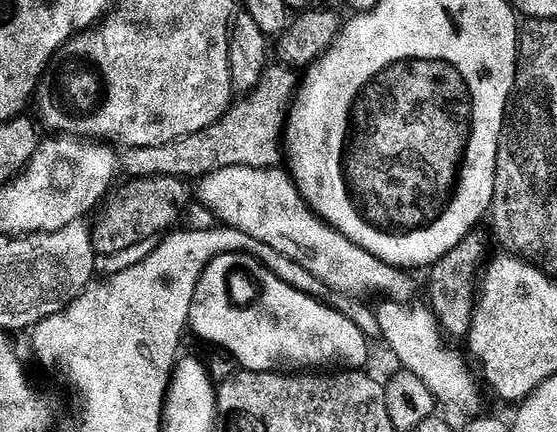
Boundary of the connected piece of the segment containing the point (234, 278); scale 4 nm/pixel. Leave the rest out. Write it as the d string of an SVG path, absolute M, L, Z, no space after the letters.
M233 253L226 258L225 263L227 265L218 277L215 270L211 269L199 279L191 306L189 327L201 338L224 347L239 362L238 366L242 370L295 373L300 369L327 369L330 363L339 363L335 365L347 369L363 369L368 366L369 340L363 336L361 329L357 329L357 325L353 325L353 321L285 285L285 281L273 277L269 269L248 255Z

